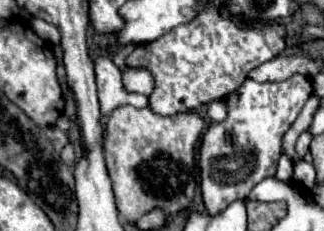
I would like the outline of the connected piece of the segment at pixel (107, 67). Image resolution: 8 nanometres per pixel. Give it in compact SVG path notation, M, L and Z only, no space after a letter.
M97 57L95 59L95 75L97 75L97 93L103 113L103 123L107 123L107 117L113 109L129 103L137 109L147 107L147 97L139 93L127 93L121 83L121 71L111 63L109 57Z

